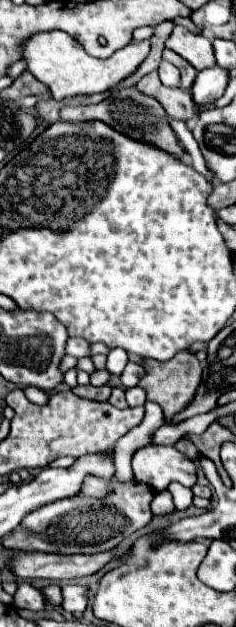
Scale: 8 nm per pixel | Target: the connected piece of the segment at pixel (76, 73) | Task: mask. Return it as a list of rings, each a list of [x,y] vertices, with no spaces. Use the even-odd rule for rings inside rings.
[[[50,30],[50,32],[40,32],[30,38],[26,38],[20,46],[20,60],[26,62],[26,72],[34,74],[40,82],[44,82],[52,96],[56,100],[62,100],[66,96],[76,96],[76,94],[96,94],[104,92],[108,88],[114,88],[120,80],[130,76],[140,62],[146,58],[150,50],[150,42],[130,42],[128,46],[116,50],[110,58],[92,58],[84,52],[76,40],[60,30]]]

